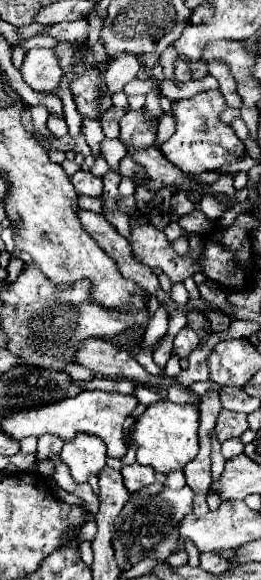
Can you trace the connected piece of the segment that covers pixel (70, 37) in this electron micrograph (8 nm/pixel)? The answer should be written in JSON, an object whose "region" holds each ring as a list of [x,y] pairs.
{"region":[[[85,19],[71,21],[71,23],[55,23],[55,25],[49,25],[43,31],[43,35],[49,35],[57,41],[69,41],[69,43],[83,41],[89,35],[89,23]]]}

